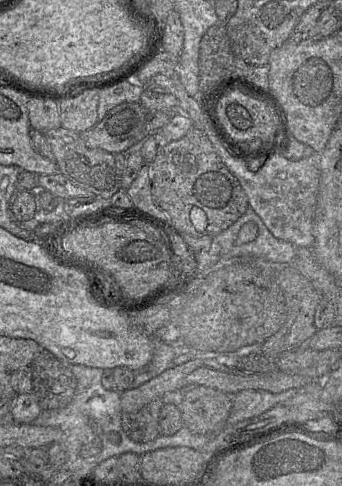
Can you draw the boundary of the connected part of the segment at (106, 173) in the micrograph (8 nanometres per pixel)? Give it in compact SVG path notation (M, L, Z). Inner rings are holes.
M62 127L42 133L52 149L59 172L74 185L105 200L109 200L122 189L122 176L115 165L115 154L99 148L87 147L79 133Z

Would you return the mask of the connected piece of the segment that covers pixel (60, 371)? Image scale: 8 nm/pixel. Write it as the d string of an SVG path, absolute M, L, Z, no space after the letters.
M41 349L30 364L32 394L42 410L59 410L73 399L77 381L69 365Z

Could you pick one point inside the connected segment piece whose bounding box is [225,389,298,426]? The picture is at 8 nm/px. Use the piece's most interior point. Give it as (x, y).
(246, 404)

